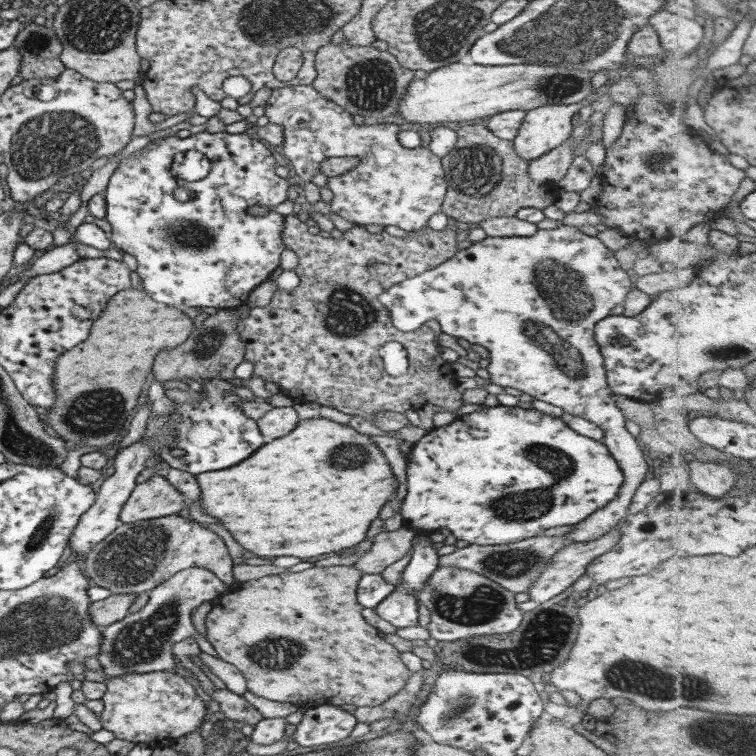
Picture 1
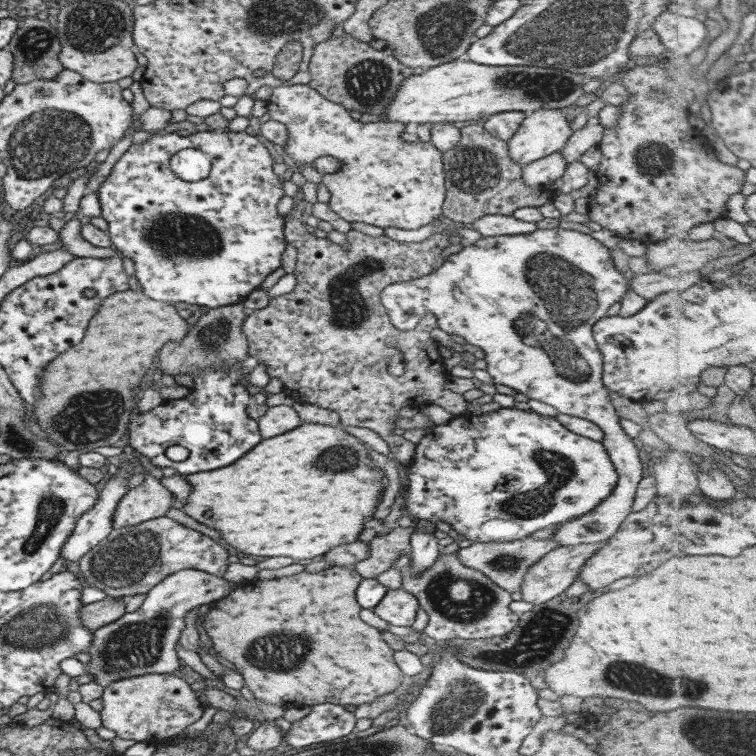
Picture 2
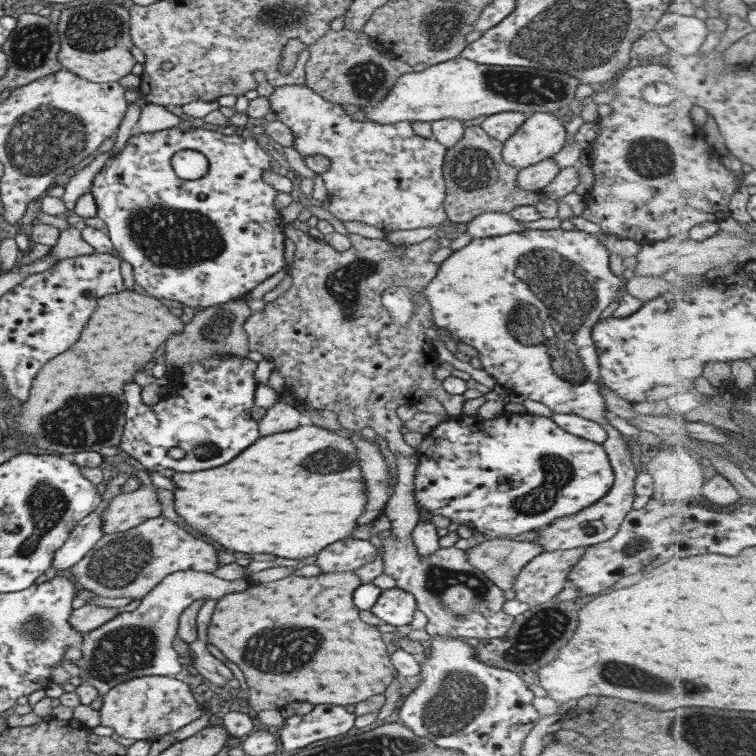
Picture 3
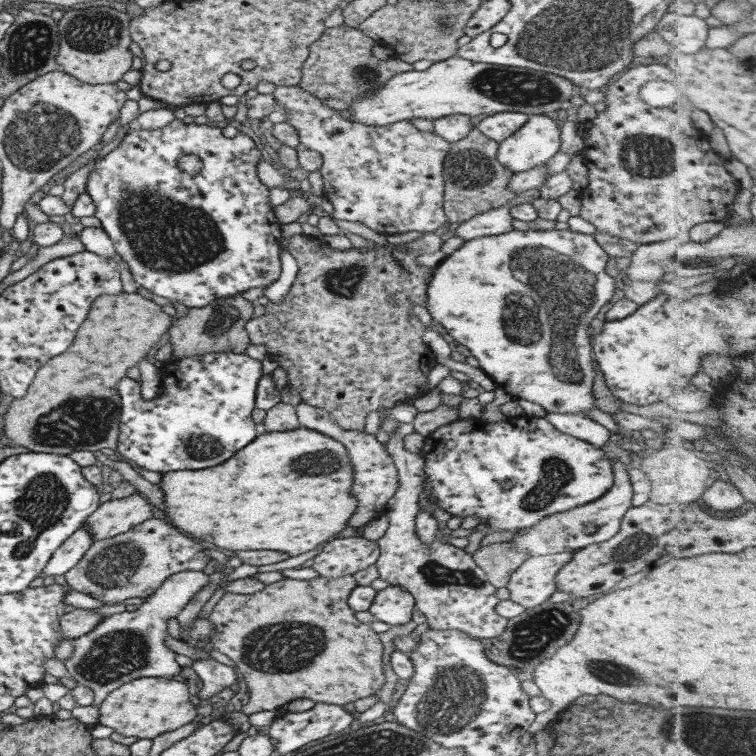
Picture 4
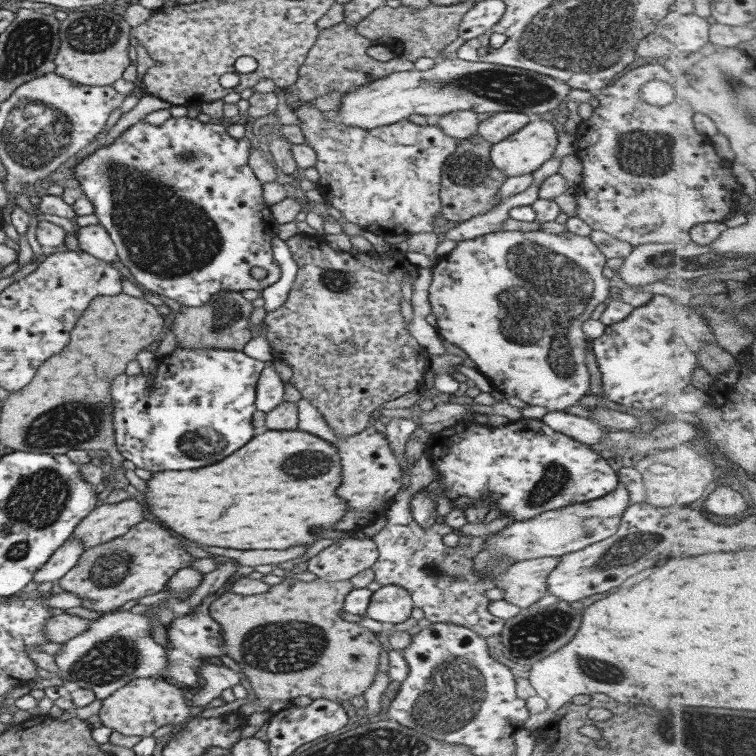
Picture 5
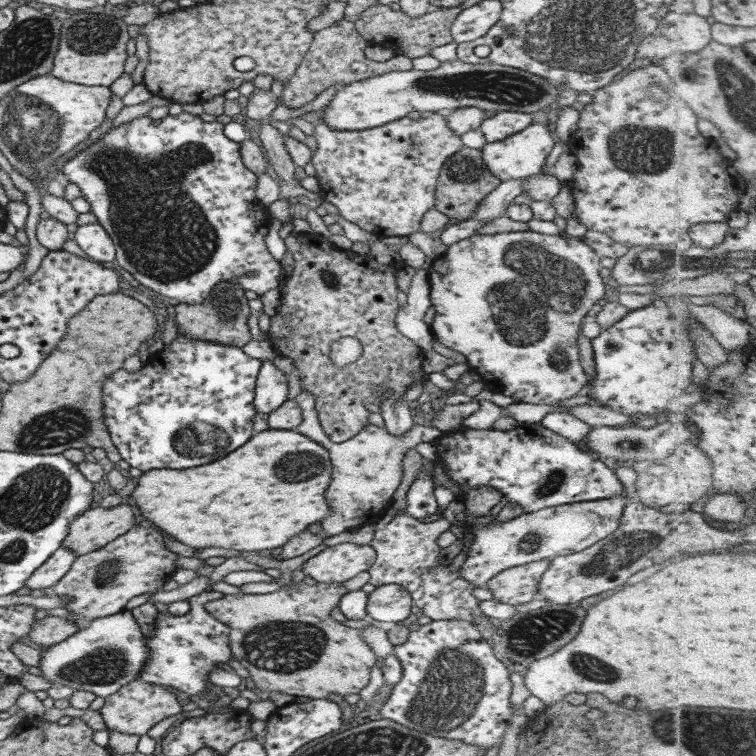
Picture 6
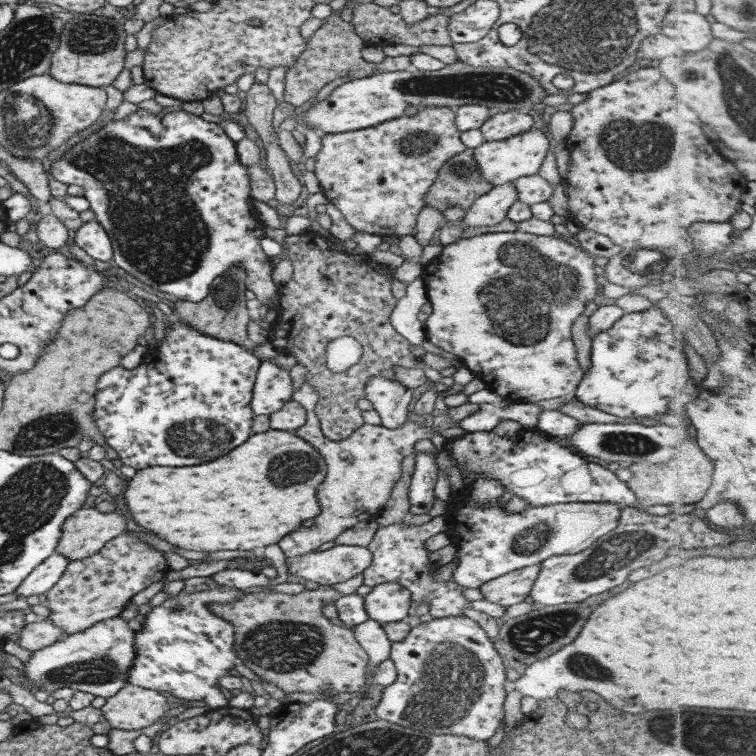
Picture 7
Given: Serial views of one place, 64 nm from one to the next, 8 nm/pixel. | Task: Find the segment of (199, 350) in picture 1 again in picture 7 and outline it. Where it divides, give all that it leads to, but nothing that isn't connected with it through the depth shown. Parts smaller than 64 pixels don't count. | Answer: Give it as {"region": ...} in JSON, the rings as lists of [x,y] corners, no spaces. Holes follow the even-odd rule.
{"region":[[[234,266],[232,270],[214,279],[209,293],[200,302],[178,300],[172,308],[179,312],[180,321],[199,330],[202,334],[242,346],[249,341],[247,324],[252,318],[251,312],[246,307],[247,299],[244,295],[247,290],[246,279],[246,270],[242,270],[240,266]]]}

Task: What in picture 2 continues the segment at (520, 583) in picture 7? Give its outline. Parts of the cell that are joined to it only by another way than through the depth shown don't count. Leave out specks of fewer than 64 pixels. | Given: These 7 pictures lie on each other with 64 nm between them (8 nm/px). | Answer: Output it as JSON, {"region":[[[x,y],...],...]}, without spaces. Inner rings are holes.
{"region":[[[596,542],[594,544],[578,544],[576,546],[558,546],[554,550],[551,550],[547,555],[544,555],[542,559],[535,562],[535,565],[532,565],[527,575],[524,576],[519,590],[520,593],[522,593],[522,600],[532,603],[532,605],[543,604],[563,594],[568,586],[578,580],[581,566],[584,565],[604,543],[605,542]]]}

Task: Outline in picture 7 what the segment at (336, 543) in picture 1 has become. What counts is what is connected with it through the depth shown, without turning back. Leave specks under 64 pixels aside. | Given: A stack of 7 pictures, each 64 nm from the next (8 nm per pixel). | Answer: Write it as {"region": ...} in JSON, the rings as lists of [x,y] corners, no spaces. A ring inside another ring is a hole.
{"region":[[[268,430],[261,433],[253,433],[246,442],[233,448],[228,454],[217,458],[216,460],[205,462],[200,466],[182,466],[182,468],[172,468],[169,466],[154,465],[145,469],[136,471],[135,475],[128,479],[127,487],[124,492],[124,502],[126,508],[132,516],[132,522],[154,532],[156,536],[164,538],[166,542],[180,546],[186,550],[196,550],[196,552],[216,552],[216,550],[252,550],[258,546],[270,546],[276,544],[278,540],[284,538],[288,532],[302,527],[302,522],[308,518],[317,517],[320,514],[321,506],[317,499],[317,486],[321,485],[327,473],[326,462],[323,456],[306,439],[300,438],[292,431]]]}

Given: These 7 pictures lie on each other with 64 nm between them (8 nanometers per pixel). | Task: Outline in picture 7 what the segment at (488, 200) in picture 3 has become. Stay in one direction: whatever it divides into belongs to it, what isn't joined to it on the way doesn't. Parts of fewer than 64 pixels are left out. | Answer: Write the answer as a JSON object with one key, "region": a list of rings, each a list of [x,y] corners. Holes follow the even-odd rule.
{"region":[[[474,150],[466,151],[450,158],[440,169],[430,192],[426,195],[427,206],[443,211],[452,205],[468,210],[469,206],[486,192],[494,188],[492,183],[479,174]]]}

